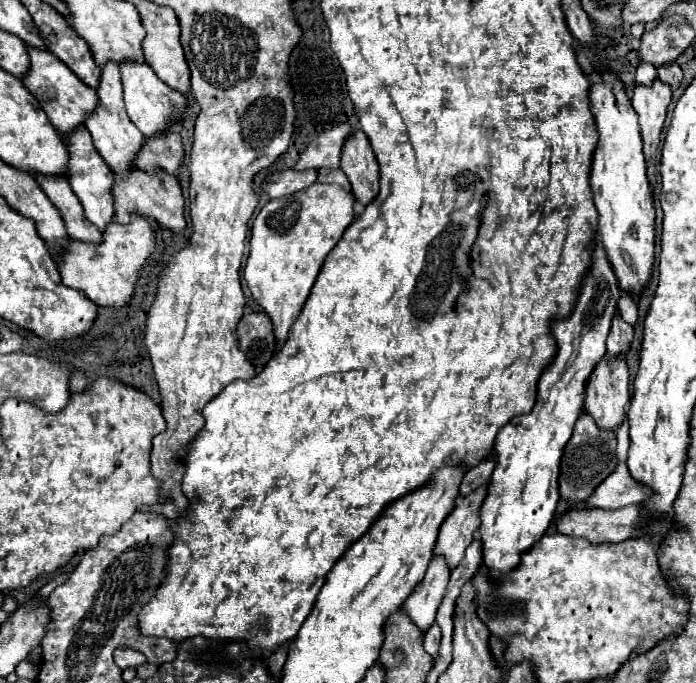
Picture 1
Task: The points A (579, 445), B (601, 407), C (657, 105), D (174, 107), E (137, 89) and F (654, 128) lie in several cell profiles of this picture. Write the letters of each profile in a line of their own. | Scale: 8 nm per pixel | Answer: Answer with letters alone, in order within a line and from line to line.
A
B
C F
D E

